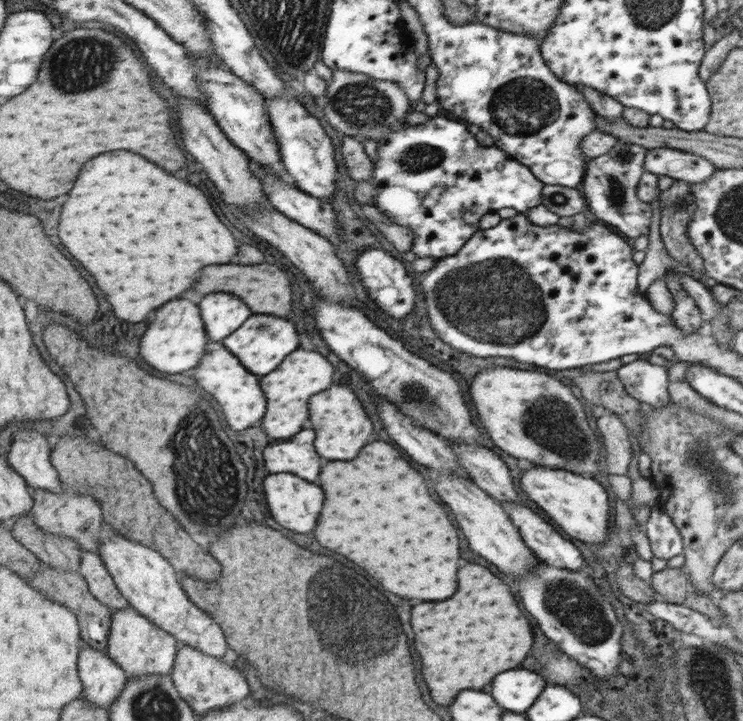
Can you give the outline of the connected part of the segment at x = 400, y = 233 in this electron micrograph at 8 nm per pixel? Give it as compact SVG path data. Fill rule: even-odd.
M360 204L362 212L366 216L366 222L376 228L386 237L395 248L403 252L408 252L414 244L414 231L410 227L402 226L390 219L386 213L380 211L378 207L368 204Z

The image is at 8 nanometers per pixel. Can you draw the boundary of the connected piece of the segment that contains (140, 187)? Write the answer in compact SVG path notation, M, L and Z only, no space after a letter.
M120 150L98 156L84 168L84 176L80 176L70 196L64 208L60 236L72 256L94 274L118 316L128 322L148 320L160 306L194 288L206 266L228 264L240 254L238 238L220 220L202 188L172 176L136 152Z

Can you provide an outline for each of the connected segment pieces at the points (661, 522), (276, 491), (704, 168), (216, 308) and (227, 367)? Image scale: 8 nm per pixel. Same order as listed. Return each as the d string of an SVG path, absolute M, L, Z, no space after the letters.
M660 503L651 508L651 516L644 526L654 557L669 561L671 558L683 554L682 535Z
M272 474L266 492L274 516L290 530L314 532L324 506L324 490L296 474Z
M672 148L648 149L644 161L645 171L670 176L676 181L685 180L689 184L706 183L717 169L712 161L702 156Z
M228 292L206 296L202 302L204 318L208 320L208 332L214 340L224 340L244 326L244 322L254 316L250 306Z
M212 342L212 348L208 348L208 356L204 358L204 364L200 364L196 378L210 394L214 394L220 400L234 430L254 428L268 414L268 396L262 388L262 376L252 374L242 364L242 360L234 352L230 352L224 344Z

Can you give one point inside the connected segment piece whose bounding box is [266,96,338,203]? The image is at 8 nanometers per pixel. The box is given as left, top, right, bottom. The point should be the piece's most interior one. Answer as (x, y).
(308, 153)

